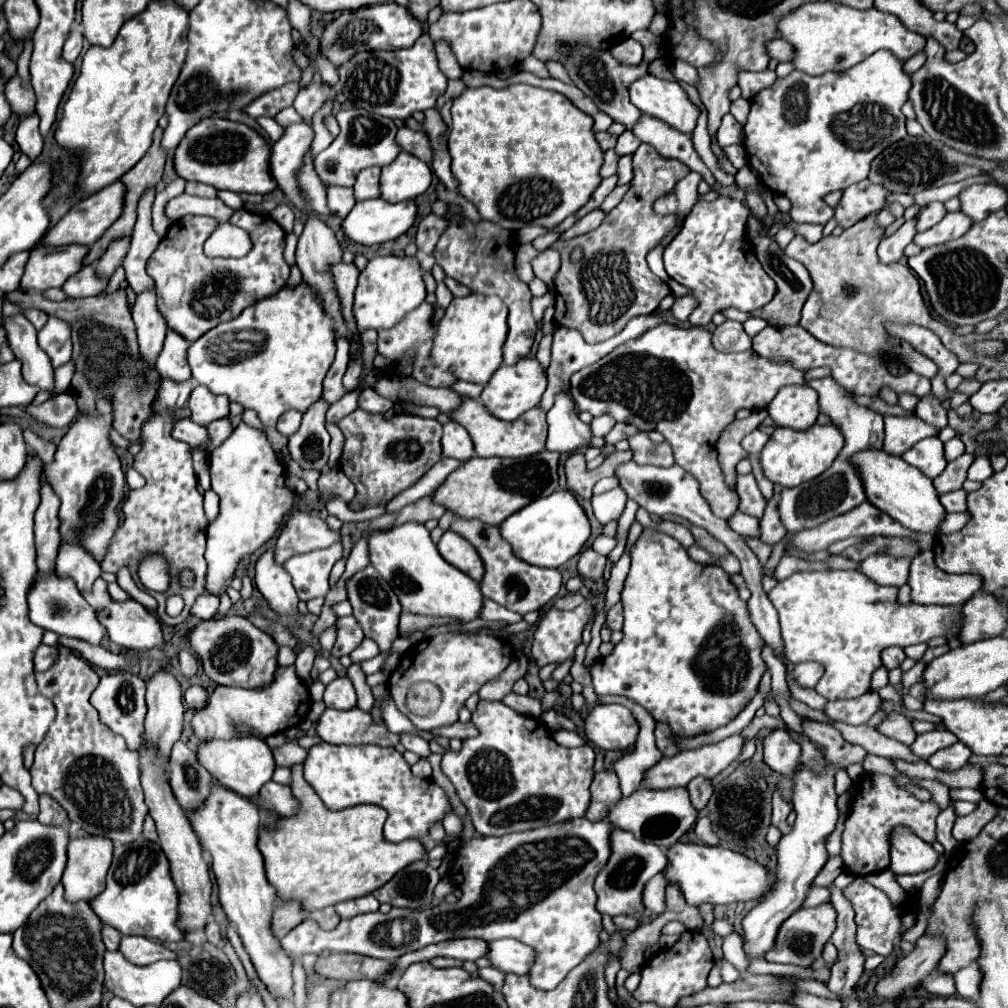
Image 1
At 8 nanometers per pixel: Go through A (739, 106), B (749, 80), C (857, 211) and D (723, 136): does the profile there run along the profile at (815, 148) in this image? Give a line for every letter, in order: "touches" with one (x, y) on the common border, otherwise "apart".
A: touches (749, 111)
B: touches (763, 88)
C: touches (854, 183)
D: touches (742, 132)

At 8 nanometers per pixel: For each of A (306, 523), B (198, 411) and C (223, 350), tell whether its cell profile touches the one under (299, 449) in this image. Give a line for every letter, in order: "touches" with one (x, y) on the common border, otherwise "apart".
A: apart
B: apart
C: touches (288, 449)

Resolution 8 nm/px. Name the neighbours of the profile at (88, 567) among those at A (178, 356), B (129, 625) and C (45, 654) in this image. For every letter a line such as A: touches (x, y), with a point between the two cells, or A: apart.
A: apart
B: apart
C: apart

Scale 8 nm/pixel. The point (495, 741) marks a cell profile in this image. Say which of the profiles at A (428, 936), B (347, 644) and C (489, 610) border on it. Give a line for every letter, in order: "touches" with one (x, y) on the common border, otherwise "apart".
A: touches (530, 829)
B: apart
C: apart

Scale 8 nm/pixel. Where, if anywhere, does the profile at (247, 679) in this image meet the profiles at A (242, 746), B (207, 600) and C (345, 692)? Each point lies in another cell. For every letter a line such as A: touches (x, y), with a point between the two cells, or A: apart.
A: apart
B: touches (208, 619)
C: apart

